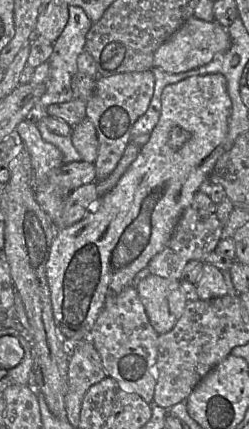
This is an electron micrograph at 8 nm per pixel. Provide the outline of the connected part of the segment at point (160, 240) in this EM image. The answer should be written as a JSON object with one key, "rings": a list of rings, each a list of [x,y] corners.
{"rings":[[[206,74],[191,76],[177,83],[167,85],[161,95],[161,113],[149,140],[141,147],[137,158],[120,178],[116,186],[100,196],[95,206],[78,222],[73,225],[59,228],[51,245],[49,259],[46,264],[46,276],[50,289],[54,322],[57,331],[71,353],[71,349],[84,339],[90,337],[95,322],[104,308],[106,299],[120,293],[125,287],[132,285],[136,274],[147,268],[149,261],[160,253],[168,244],[184,210],[191,204],[194,195],[199,191],[205,179],[209,179],[217,160],[224,154],[224,143],[228,133],[228,122],[231,114],[232,102],[227,91],[227,81],[222,74]]]}

